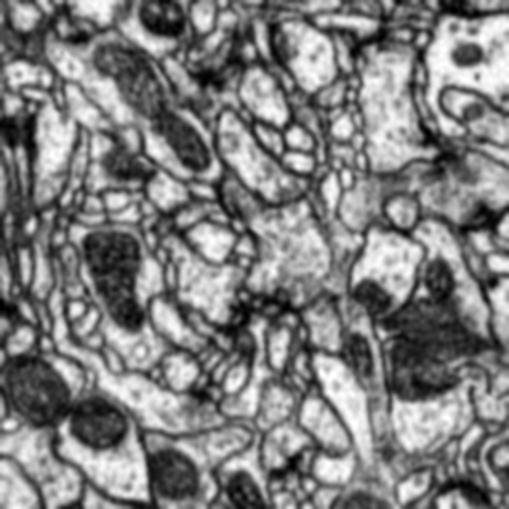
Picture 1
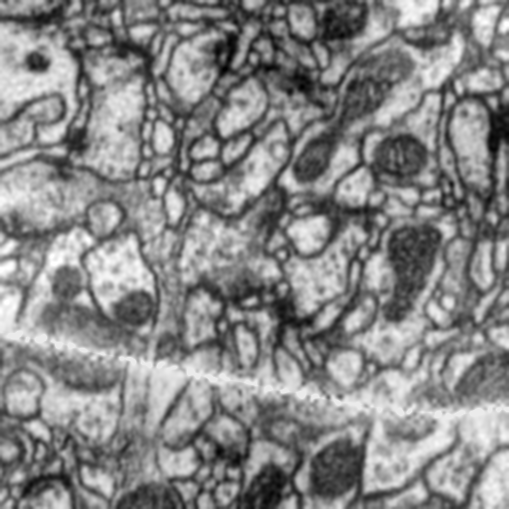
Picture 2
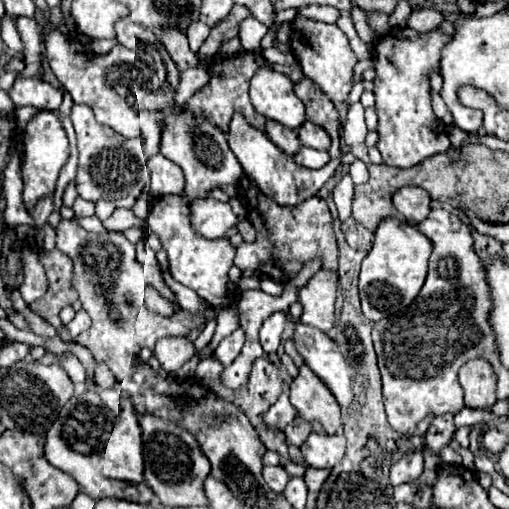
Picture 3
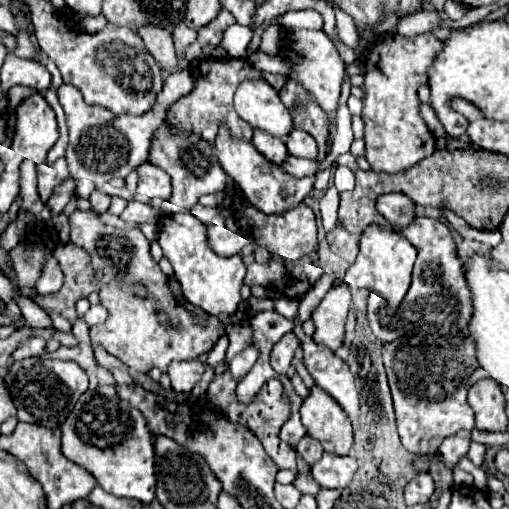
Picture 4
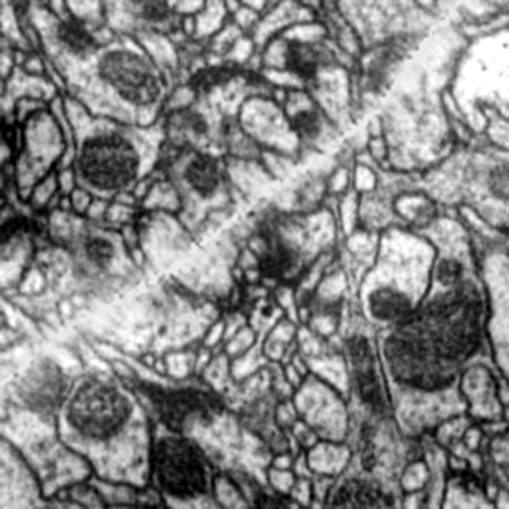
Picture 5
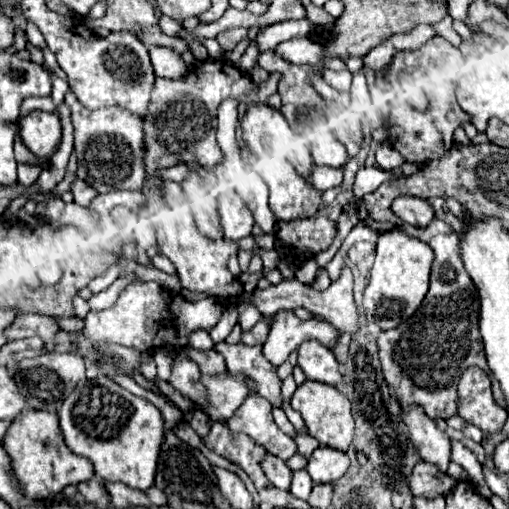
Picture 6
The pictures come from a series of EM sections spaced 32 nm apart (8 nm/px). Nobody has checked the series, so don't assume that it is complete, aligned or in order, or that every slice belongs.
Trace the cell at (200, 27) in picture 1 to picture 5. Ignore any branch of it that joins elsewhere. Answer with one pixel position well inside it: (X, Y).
(209, 22)

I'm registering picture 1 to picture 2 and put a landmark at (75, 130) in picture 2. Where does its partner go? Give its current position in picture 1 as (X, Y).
(430, 122)

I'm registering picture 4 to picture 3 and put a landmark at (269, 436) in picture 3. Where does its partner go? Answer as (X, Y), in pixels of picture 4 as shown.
(280, 456)

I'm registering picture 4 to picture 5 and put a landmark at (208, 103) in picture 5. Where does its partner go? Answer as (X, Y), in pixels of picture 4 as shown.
(202, 89)

